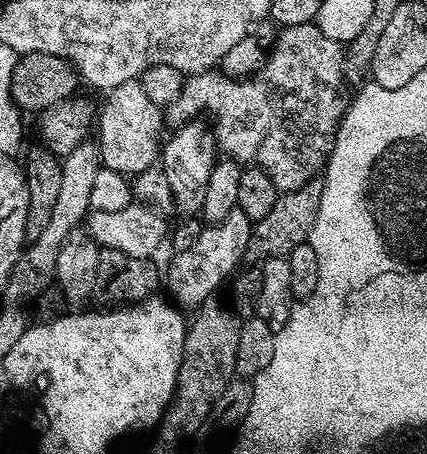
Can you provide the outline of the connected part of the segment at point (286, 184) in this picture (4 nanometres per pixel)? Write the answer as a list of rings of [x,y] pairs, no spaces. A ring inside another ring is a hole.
[[[313,22],[283,26],[276,32],[273,51],[268,51],[264,62],[248,77],[229,77],[217,68],[188,75],[167,107],[167,122],[170,127],[178,128],[194,121],[198,117],[197,110],[209,110],[216,149],[226,158],[261,167],[278,191],[286,192],[316,179],[326,168],[338,122],[347,107],[347,97],[341,91],[341,85],[347,82],[344,74],[346,47],[325,36]]]

